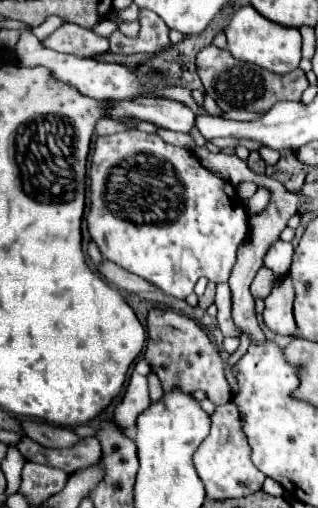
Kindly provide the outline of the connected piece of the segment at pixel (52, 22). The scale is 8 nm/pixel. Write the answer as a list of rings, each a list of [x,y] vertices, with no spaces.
[[[48,16],[40,26],[34,28],[34,36],[38,36],[38,40],[44,40],[46,36],[50,36],[54,30],[58,30],[64,24],[64,20],[60,16]]]

